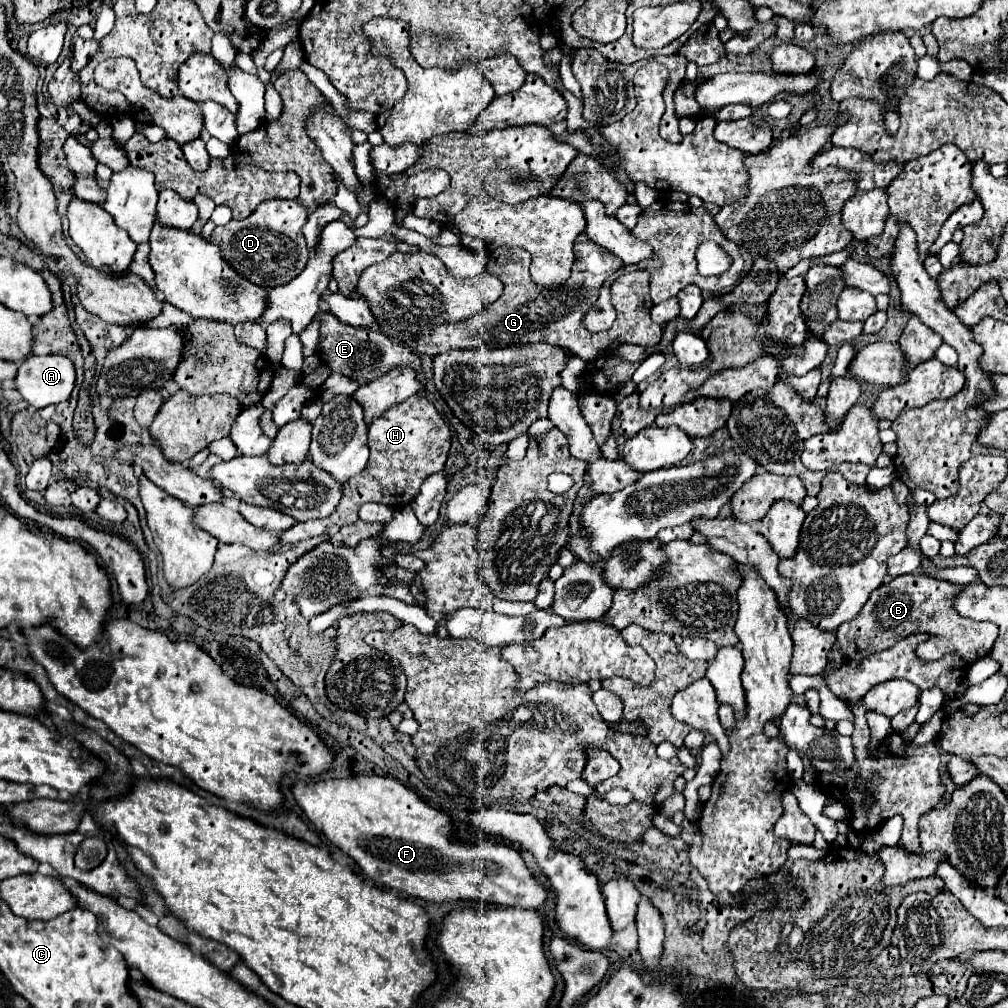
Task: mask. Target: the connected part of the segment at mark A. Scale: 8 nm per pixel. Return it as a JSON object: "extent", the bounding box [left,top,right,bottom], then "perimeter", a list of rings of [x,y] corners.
{"extent":[15,356,75,410],"perimeter":[[[31,356],[19,366],[15,388],[37,410],[71,398],[75,366],[67,356]]]}

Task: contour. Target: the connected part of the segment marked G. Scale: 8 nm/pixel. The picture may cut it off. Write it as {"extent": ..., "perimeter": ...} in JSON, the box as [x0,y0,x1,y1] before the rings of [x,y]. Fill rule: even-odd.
{"extent":[413,234,623,362],"perimeter":[[[581,234],[575,242],[575,264],[567,284],[555,288],[545,288],[535,284],[529,274],[529,264],[531,264],[531,254],[523,248],[497,248],[495,252],[491,252],[487,260],[487,268],[493,274],[497,274],[505,284],[505,290],[497,298],[497,302],[483,308],[481,312],[477,312],[467,320],[437,326],[429,336],[421,338],[421,344],[419,348],[413,348],[413,354],[435,358],[437,354],[447,352],[451,348],[495,350],[499,346],[523,346],[535,342],[557,344],[563,350],[569,350],[571,354],[583,358],[585,362],[595,360],[599,354],[605,354],[613,346],[611,330],[591,334],[589,330],[583,328],[583,314],[587,314],[587,310],[591,310],[591,306],[597,302],[599,288],[603,286],[605,278],[609,278],[615,270],[619,270],[623,262],[615,254],[611,254],[603,246],[597,246],[585,234]],[[585,276],[591,276],[593,284],[587,284]],[[537,300],[549,300],[549,302],[541,302],[547,304],[547,308],[541,308],[541,316],[539,316],[539,308],[535,314]]]}

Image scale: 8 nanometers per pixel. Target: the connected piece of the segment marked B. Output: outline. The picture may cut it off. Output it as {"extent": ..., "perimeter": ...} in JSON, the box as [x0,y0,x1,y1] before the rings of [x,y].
{"extent":[837,572,999,662],"perimeter":[[[923,572],[891,578],[869,596],[855,620],[839,626],[837,642],[847,658],[865,658],[867,654],[881,652],[881,648],[891,648],[911,634],[927,632],[929,640],[923,646],[931,648],[933,660],[939,660],[947,652],[957,652],[961,658],[975,662],[991,652],[999,630],[991,622],[975,622],[959,616],[953,608],[959,590],[963,590],[963,586],[931,578]]]}

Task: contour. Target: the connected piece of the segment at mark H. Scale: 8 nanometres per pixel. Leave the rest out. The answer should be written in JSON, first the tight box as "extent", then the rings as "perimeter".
{"extent":[281,392,451,542],"perimeter":[[[421,392],[413,394],[405,402],[399,402],[391,406],[391,410],[383,412],[379,418],[371,420],[369,424],[369,462],[357,474],[343,486],[343,500],[339,502],[337,510],[325,518],[325,520],[307,520],[297,522],[291,530],[285,530],[281,534],[281,542],[301,542],[311,536],[321,534],[337,534],[341,526],[357,522],[359,506],[365,502],[379,502],[391,508],[411,504],[415,500],[415,494],[419,494],[419,488],[427,474],[439,472],[445,468],[445,460],[451,448],[451,432],[443,418],[439,416],[437,408],[429,402],[429,398]]]}

